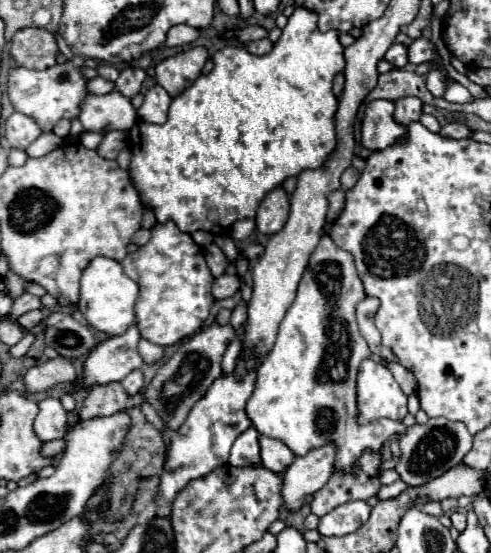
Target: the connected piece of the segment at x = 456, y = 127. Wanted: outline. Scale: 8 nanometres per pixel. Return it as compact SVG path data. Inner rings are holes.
M453 122L453 124L447 124L441 128L441 134L443 136L449 136L449 138L471 138L475 130L471 130L469 126L465 124L459 124L459 122Z

